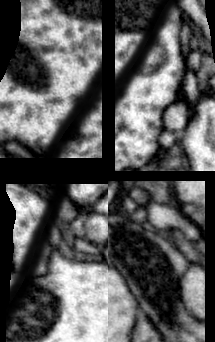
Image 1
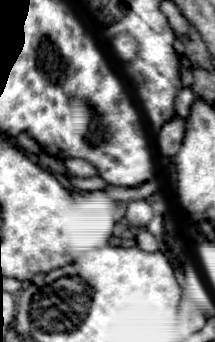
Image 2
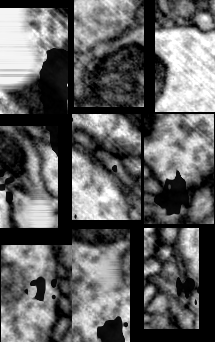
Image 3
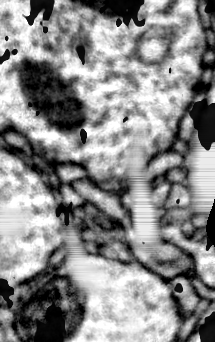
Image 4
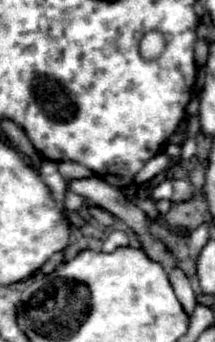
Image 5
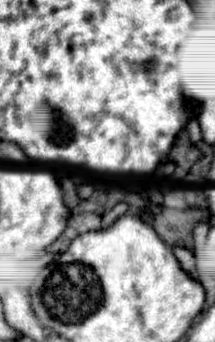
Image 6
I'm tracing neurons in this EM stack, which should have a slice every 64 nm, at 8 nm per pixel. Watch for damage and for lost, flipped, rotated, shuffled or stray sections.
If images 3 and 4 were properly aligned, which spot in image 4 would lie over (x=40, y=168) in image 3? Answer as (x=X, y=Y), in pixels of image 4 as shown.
(x=195, y=267)

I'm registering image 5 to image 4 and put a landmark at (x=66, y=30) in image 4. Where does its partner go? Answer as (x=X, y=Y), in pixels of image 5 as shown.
(x=68, y=33)

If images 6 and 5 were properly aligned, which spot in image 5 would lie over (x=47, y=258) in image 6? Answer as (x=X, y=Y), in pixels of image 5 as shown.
(x=42, y=275)

